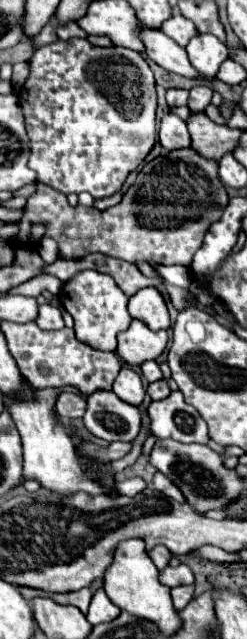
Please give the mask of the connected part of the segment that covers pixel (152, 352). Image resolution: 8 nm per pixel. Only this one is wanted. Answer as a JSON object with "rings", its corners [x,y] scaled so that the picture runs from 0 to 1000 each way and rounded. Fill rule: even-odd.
{"rings":[[[534,499],[518,518],[494,518],[478,524],[478,546],[470,552],[518,568],[518,571],[575,571],[599,562],[632,562],[680,537],[672,518],[615,518],[583,502]]]}

